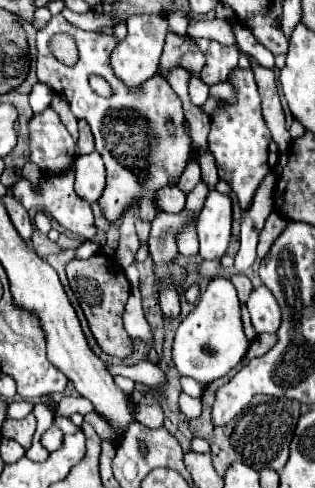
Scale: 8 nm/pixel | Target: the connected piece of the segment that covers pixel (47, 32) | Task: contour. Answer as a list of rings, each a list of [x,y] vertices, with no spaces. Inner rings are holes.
[[[53,16],[49,26],[37,32],[37,76],[55,92],[65,96],[73,114],[77,118],[85,118],[91,126],[91,132],[95,136],[95,148],[103,156],[107,168],[107,186],[97,200],[107,222],[117,224],[129,208],[135,208],[141,220],[153,222],[159,214],[155,192],[179,182],[183,170],[193,156],[193,140],[183,126],[185,116],[181,100],[165,82],[165,78],[161,74],[155,74],[139,88],[129,88],[115,76],[109,64],[109,54],[113,48],[115,42],[111,36],[77,30],[69,22],[65,22],[63,16]],[[55,34],[73,36],[79,50],[79,60],[73,66],[65,66],[53,56],[49,44]],[[91,74],[103,76],[111,84],[111,98],[101,98],[91,90]],[[167,124],[173,124],[175,134],[169,132]]]

